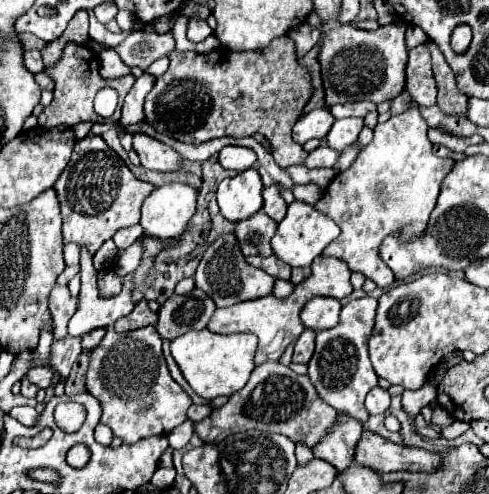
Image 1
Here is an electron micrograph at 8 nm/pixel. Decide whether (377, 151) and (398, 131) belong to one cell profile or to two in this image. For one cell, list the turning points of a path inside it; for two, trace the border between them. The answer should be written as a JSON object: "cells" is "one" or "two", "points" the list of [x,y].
{"cells":"one","points":[[391,146]]}

